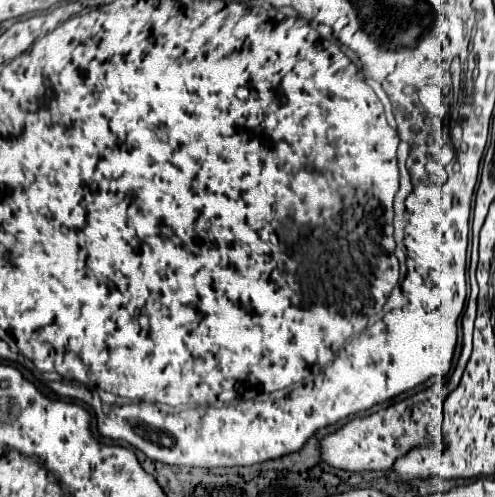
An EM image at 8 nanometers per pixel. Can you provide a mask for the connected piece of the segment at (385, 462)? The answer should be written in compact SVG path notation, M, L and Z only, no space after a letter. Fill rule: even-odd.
M470 357L466 359L466 363L457 362L448 378L446 387L442 387L442 385L428 387L426 391L420 391L408 399L402 399L388 407L382 407L376 413L370 413L366 417L354 417L352 421L348 421L334 433L322 437L318 443L320 461L324 465L328 465L332 469L340 469L340 471L388 471L396 459L404 457L412 447L424 443L430 407L434 407L436 401L440 401L440 409L442 409L444 397L459 385L469 359Z

